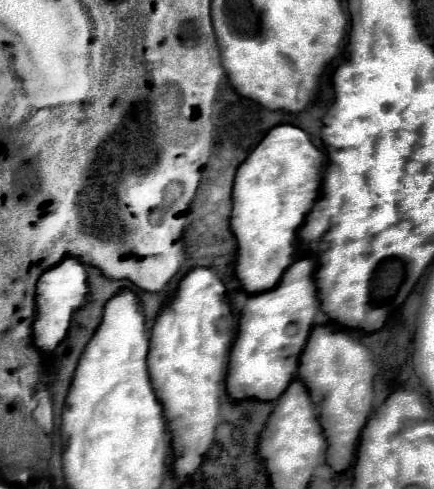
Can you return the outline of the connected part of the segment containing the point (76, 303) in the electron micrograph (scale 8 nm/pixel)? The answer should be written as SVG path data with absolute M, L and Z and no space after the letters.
M65 256L63 260L59 260L59 264L47 268L47 272L43 272L43 276L39 276L39 280L37 280L35 320L31 326L31 336L33 336L33 346L45 358L45 366L47 366L49 374L55 374L55 368L53 368L55 350L67 338L71 318L77 310L81 310L85 306L87 294L89 294L87 264L77 256Z

